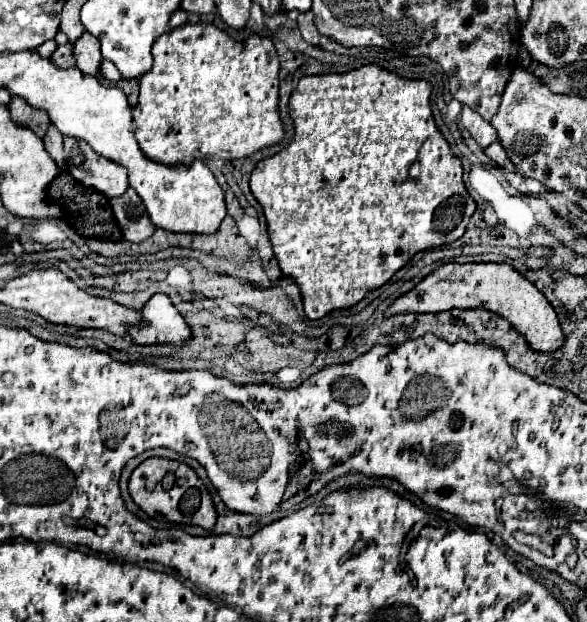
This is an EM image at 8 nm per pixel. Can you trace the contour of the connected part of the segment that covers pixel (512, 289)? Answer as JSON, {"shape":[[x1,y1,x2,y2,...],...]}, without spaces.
{"shape":[[444,264,428,274,416,288,400,296,390,312,444,312,452,308,484,308,510,322,532,350,554,352,564,346,564,332,550,302,510,264]]}

